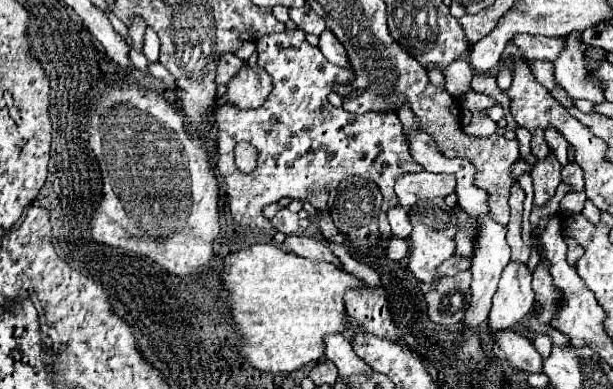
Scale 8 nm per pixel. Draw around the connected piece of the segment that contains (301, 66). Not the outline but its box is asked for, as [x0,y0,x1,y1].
[215,29,423,231]

